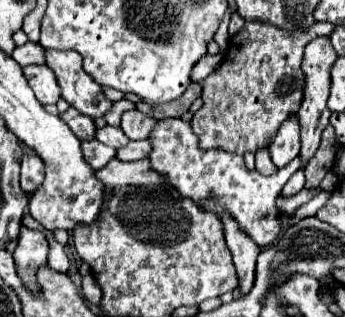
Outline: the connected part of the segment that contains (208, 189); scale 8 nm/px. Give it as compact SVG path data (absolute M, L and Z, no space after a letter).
M165 118L159 120L155 130L149 136L153 150L149 152L149 160L153 170L169 176L169 182L177 186L177 190L189 198L193 198L199 208L219 214L225 208L237 222L241 224L247 234L259 242L259 246L269 246L281 234L281 216L275 208L275 198L289 180L289 176L301 166L301 156L291 160L285 168L281 168L273 176L263 176L257 170L249 172L245 162L237 154L229 154L223 150L209 150L203 152L197 146L197 136L193 134L189 122L179 118Z

